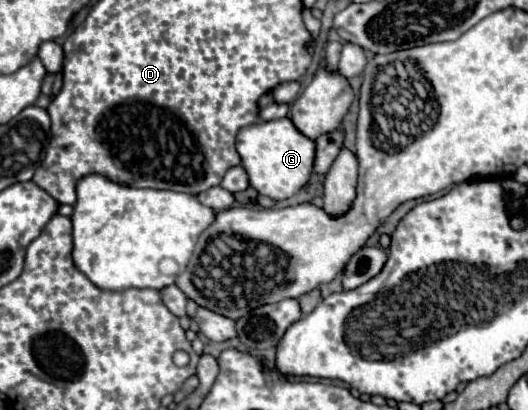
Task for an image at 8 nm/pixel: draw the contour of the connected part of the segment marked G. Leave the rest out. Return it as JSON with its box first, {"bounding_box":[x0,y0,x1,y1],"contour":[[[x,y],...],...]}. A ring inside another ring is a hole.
{"bounding_box":[237,118,315,200],"contour":[[[289,118],[257,122],[241,128],[237,134],[237,152],[241,154],[243,168],[249,174],[251,186],[273,200],[285,200],[297,194],[313,174],[315,142],[301,134]]]}

